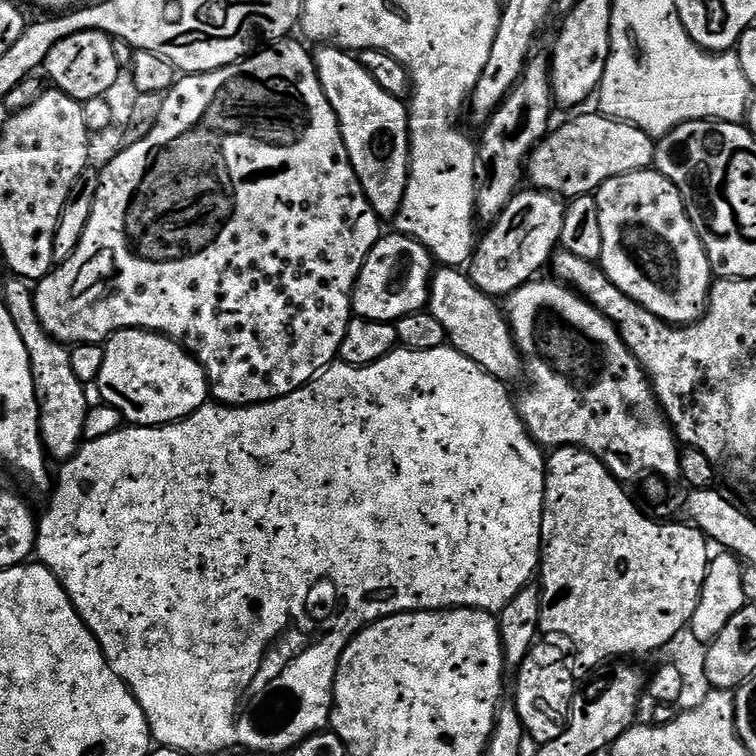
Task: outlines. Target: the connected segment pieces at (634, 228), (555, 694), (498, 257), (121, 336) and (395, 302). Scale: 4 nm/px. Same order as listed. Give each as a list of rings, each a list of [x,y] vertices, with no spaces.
[[[655,170],[631,172],[630,174],[622,174],[618,178],[610,178],[603,186],[596,189],[594,195],[598,202],[598,218],[602,221],[602,254],[598,264],[604,275],[608,277],[608,281],[614,286],[618,286],[618,290],[622,290],[631,300],[641,304],[647,312],[654,314],[660,320],[665,320],[668,324],[683,326],[693,324],[695,320],[700,319],[704,315],[705,308],[708,307],[708,295],[712,293],[714,269],[704,245],[704,238],[700,235],[696,223],[692,221],[692,213],[688,205],[685,204],[684,195],[680,193],[676,184]]]
[[[537,642],[520,663],[516,676],[516,704],[514,710],[524,723],[524,731],[536,739],[537,745],[554,742],[558,734],[568,725],[568,715],[572,713],[572,700],[578,695],[572,668],[564,657],[564,652],[556,644]]]
[[[521,190],[515,198],[502,210],[502,214],[496,220],[491,221],[488,233],[479,237],[475,252],[470,261],[470,275],[487,296],[493,298],[507,298],[513,292],[517,292],[524,284],[537,279],[543,268],[549,267],[554,253],[561,247],[562,226],[566,218],[567,207],[565,201],[554,192],[542,192],[539,190]]]
[[[122,328],[108,337],[104,344],[99,388],[99,399],[103,403],[119,410],[129,425],[141,428],[159,428],[162,424],[184,420],[210,400],[208,376],[199,360],[179,340],[173,340],[171,336],[158,332],[150,332],[146,328]]]
[[[381,235],[374,250],[370,250],[352,291],[353,313],[378,322],[395,322],[406,314],[423,312],[429,307],[434,273],[432,253],[413,236],[391,235]]]

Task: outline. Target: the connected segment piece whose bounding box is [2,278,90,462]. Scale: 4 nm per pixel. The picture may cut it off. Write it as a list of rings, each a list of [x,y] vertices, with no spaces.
[[[8,278],[4,284],[4,296],[2,303],[6,310],[10,310],[10,318],[16,324],[18,334],[22,334],[22,342],[26,346],[26,354],[30,354],[30,366],[32,367],[32,377],[36,394],[40,398],[40,433],[44,439],[44,448],[53,461],[63,462],[72,457],[78,451],[80,445],[84,443],[84,427],[86,426],[86,414],[90,407],[88,400],[89,389],[74,374],[74,366],[70,366],[69,345],[55,340],[46,329],[41,326],[38,320],[38,310],[36,309],[36,294],[33,285],[27,280],[19,278]]]

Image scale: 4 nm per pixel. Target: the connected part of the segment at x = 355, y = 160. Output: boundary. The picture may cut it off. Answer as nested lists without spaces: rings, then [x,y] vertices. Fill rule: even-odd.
[[[324,47],[314,52],[316,73],[326,90],[326,98],[330,98],[330,106],[334,106],[354,174],[358,174],[362,190],[381,221],[395,221],[398,210],[402,210],[402,198],[406,198],[412,158],[412,143],[408,137],[409,105],[401,97],[382,90],[370,70],[366,70],[351,51]]]

